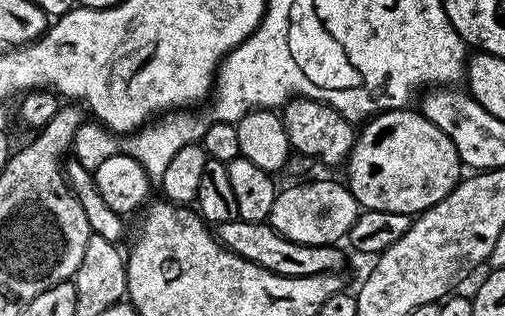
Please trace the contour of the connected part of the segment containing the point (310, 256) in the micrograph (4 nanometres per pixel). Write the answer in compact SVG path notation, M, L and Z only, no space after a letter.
M220 222L217 226L219 243L229 248L237 256L257 264L274 274L286 278L301 276L317 276L318 274L334 274L342 271L343 254L338 245L314 246L313 244L297 244L285 236L281 236L267 222Z

